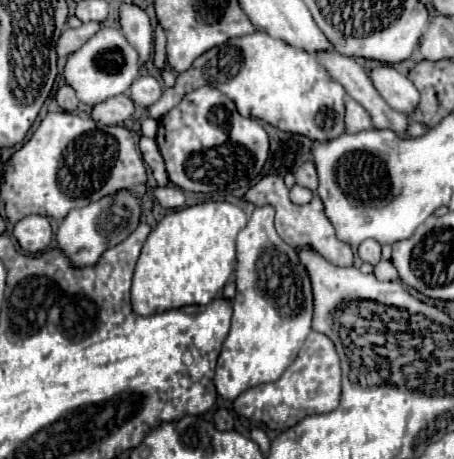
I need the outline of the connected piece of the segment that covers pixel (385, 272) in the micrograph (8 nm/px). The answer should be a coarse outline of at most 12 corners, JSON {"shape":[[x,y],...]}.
{"shape":[[381,260],[373,274],[379,280],[397,280],[391,260]]}

